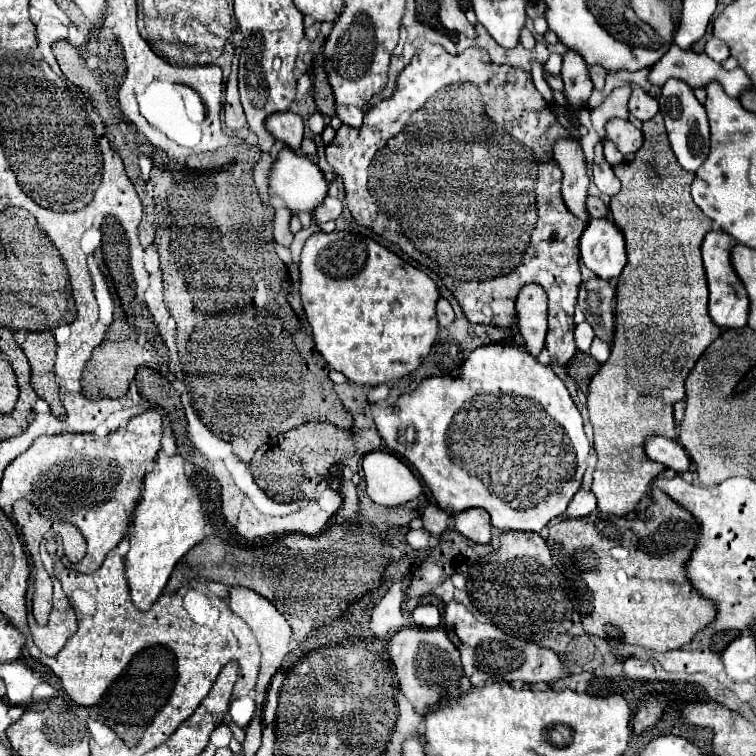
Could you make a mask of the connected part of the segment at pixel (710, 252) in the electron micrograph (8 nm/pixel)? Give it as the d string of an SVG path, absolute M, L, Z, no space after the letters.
M710 230L702 242L702 262L708 280L708 292L710 292L708 314L718 328L744 328L748 320L748 294L730 264L730 250L734 244L736 240L722 230Z

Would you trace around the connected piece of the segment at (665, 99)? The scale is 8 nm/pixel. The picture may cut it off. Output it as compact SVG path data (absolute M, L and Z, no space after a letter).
M672 78L664 84L658 104L660 104L660 114L664 116L664 122L666 122L670 148L674 150L680 166L684 170L696 172L708 158L708 150L710 150L710 128L708 128L708 118L706 118L704 106L696 100L692 88L686 86L686 82L680 82L676 78Z

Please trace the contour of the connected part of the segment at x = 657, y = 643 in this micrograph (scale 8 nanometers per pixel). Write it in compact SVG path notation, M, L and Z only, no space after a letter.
M652 488L650 498L652 504L644 514L610 516L596 512L584 518L566 518L556 522L550 526L548 548L552 550L556 566L572 586L574 610L580 614L582 626L588 634L666 652L686 646L698 630L714 620L716 610L712 602L696 594L686 580L684 564L696 546L700 526L688 510L670 500L662 490Z

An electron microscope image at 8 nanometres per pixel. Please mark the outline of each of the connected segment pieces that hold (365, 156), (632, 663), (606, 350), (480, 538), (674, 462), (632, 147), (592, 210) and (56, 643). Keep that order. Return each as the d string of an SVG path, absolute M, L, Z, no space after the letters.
M422 44L412 58L412 62L398 74L396 78L396 90L390 98L374 104L368 108L364 122L360 128L352 126L340 126L336 130L336 138L326 144L326 160L334 168L334 172L344 180L346 188L346 204L354 216L354 220L366 228L372 228L376 234L386 238L388 242L398 244L410 258L418 260L422 266L430 268L434 274L438 274L444 282L444 286L454 294L458 300L464 316L474 322L474 324L488 324L496 328L510 328L512 324L512 306L514 298L518 296L520 288L526 284L540 284L550 302L550 326L548 326L548 338L546 338L546 348L550 356L558 364L566 364L576 352L574 344L574 304L580 288L580 268L578 268L578 240L584 230L584 222L576 218L570 210L566 210L566 204L560 194L560 184L562 184L562 170L558 164L552 160L552 146L554 142L568 138L568 130L558 122L556 114L552 112L550 104L542 98L542 94L536 90L532 84L532 76L520 68L510 68L502 72L500 68L494 66L482 48L468 48L462 54L448 54L440 44Z
M628 658L624 660L624 674L630 678L650 678L654 672L654 666L650 662L642 662L642 660L634 660Z
M594 338L592 348L590 348L590 356L594 356L600 364L606 362L608 356L610 356L610 344L606 344L606 342L600 340L600 338Z
M470 508L456 514L456 530L478 544L490 542L490 516L482 508Z
M648 436L644 440L644 454L654 462L664 464L666 468L672 468L678 474L684 474L690 468L690 458L686 450L676 440L664 436Z
M612 118L608 120L608 140L614 142L614 146L626 156L640 150L644 138L638 128L634 128L628 120Z
M594 196L586 198L586 210L588 210L590 218L606 218L608 216L608 208L604 206L604 202Z
M54 582L54 608L50 612L48 624L38 626L30 622L30 632L34 638L34 644L48 656L56 656L60 648L66 644L68 636L72 636L76 630L76 614L64 598L64 592L60 590L60 582Z

